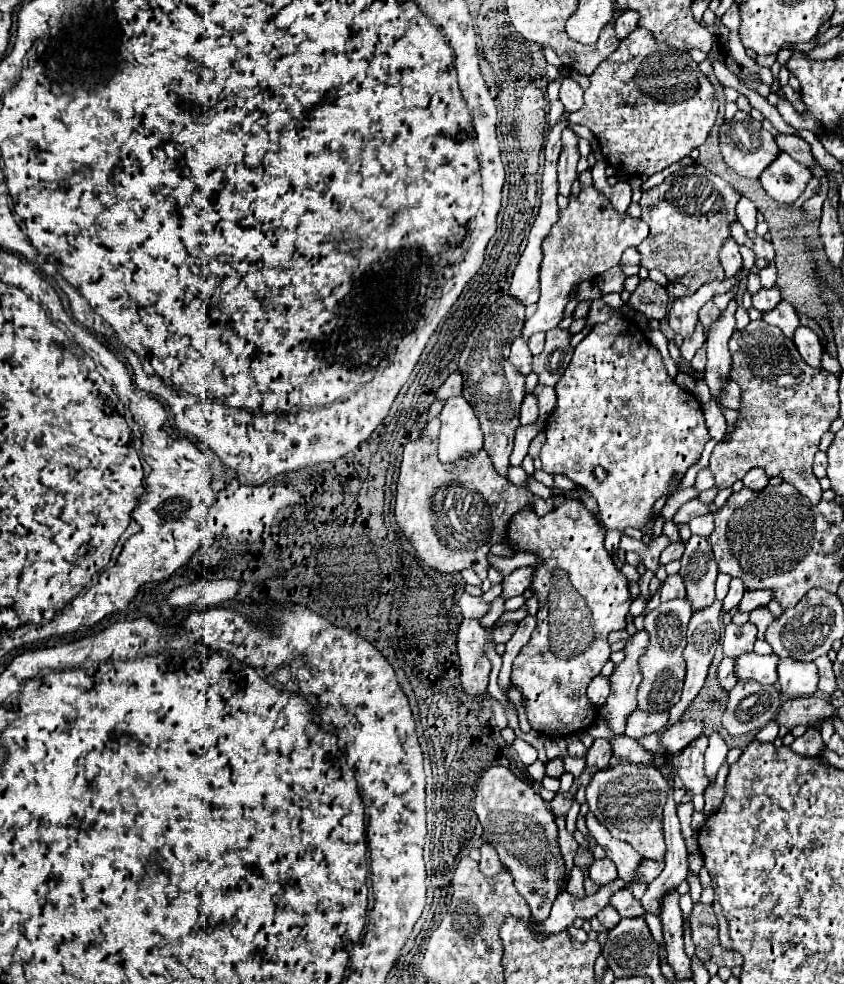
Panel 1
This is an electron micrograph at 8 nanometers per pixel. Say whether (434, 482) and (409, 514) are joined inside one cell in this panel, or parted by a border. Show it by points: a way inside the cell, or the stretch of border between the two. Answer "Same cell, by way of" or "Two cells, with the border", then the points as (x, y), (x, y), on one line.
Same cell, by way of (422, 496)

